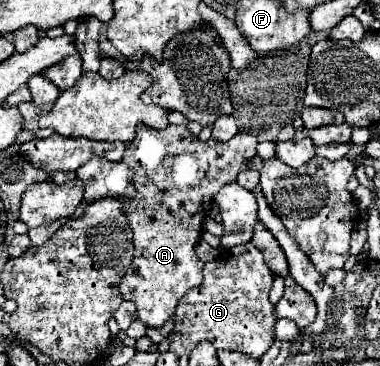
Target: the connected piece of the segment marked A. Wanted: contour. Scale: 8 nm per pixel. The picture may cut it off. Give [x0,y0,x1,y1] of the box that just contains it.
[77,125,257,327]

